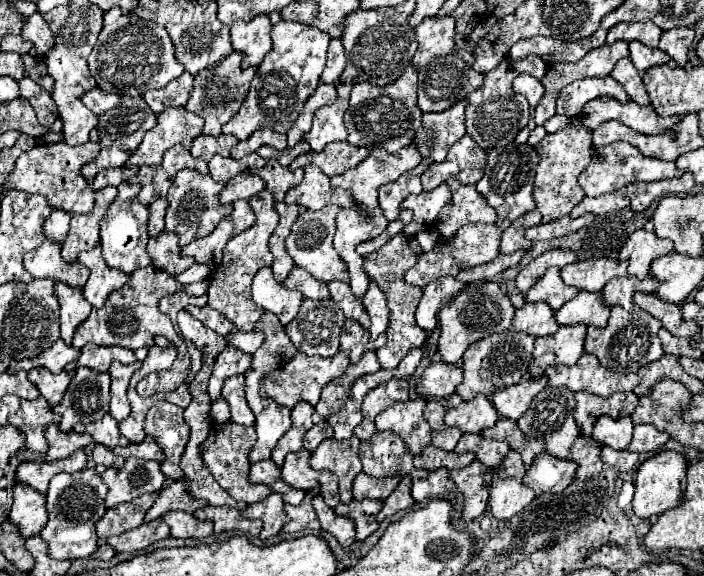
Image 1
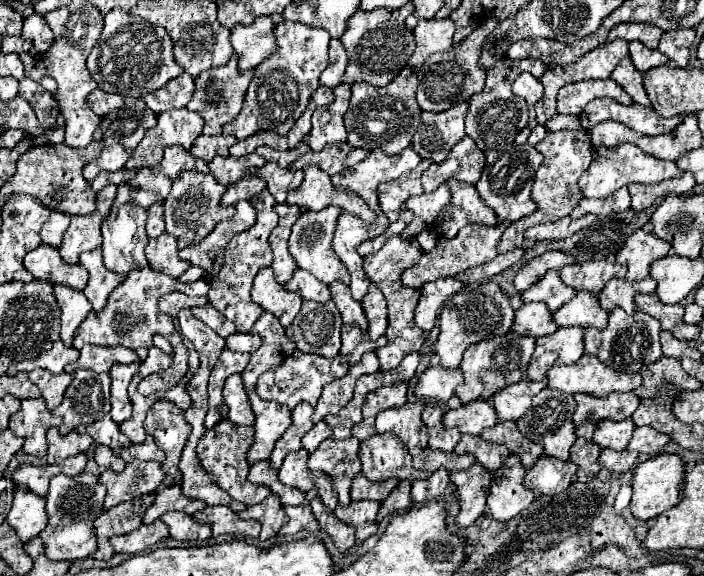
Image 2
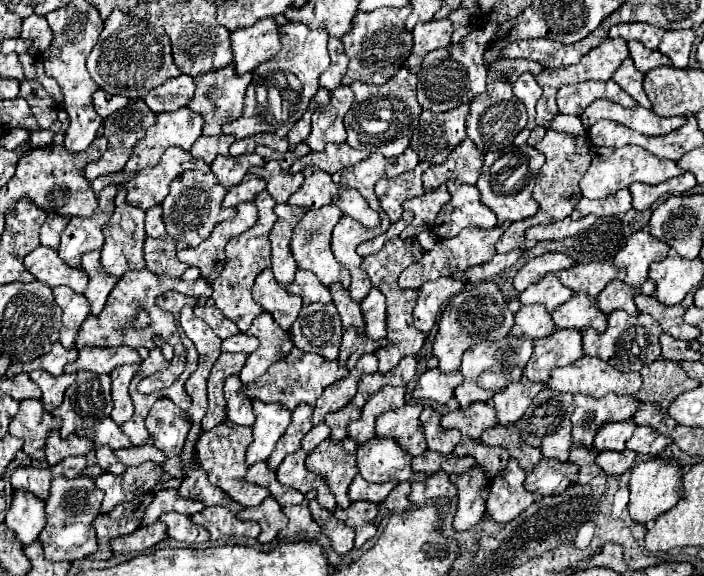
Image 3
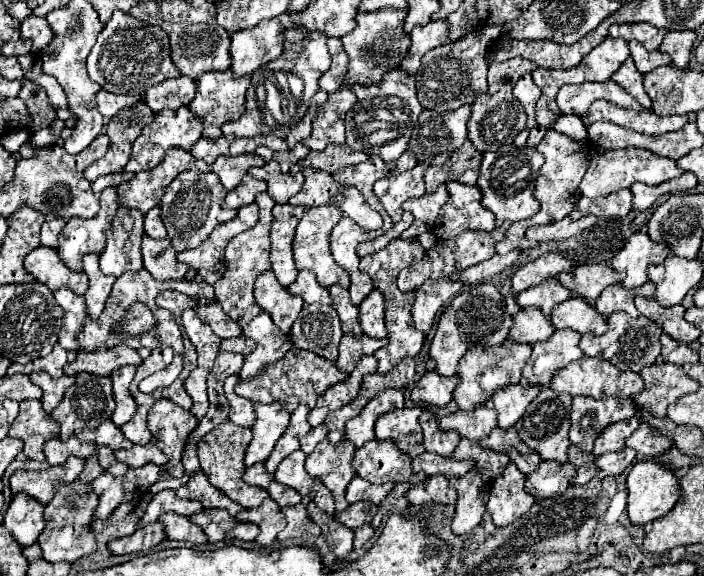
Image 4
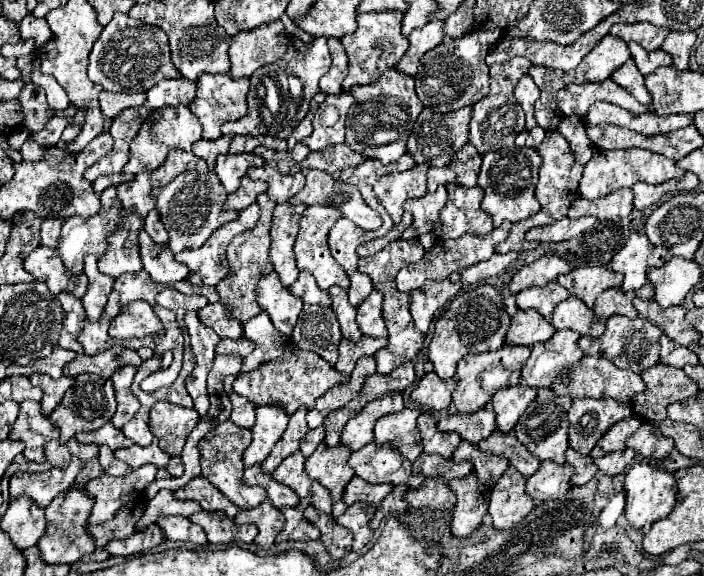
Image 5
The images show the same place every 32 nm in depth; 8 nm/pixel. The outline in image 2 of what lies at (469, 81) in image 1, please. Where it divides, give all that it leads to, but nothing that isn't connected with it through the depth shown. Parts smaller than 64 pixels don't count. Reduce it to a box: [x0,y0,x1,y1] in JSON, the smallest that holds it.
[418,20,496,112]

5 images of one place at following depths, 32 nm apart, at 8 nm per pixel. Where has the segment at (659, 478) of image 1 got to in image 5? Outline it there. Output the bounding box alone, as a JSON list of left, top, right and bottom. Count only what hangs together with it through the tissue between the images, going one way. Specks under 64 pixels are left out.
[624,462,676,528]

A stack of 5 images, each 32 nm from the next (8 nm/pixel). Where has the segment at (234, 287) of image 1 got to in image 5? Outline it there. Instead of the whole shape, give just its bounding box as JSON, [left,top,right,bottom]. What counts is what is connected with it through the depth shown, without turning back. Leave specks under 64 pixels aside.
[216,194,276,324]

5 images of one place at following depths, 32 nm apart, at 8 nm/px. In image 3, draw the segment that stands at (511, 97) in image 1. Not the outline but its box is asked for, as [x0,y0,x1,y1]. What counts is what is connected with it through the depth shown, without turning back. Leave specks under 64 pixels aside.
[466,58,542,152]

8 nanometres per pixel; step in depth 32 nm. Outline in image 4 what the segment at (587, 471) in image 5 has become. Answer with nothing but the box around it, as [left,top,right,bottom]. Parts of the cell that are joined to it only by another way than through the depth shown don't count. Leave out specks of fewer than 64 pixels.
[568,446,598,484]

